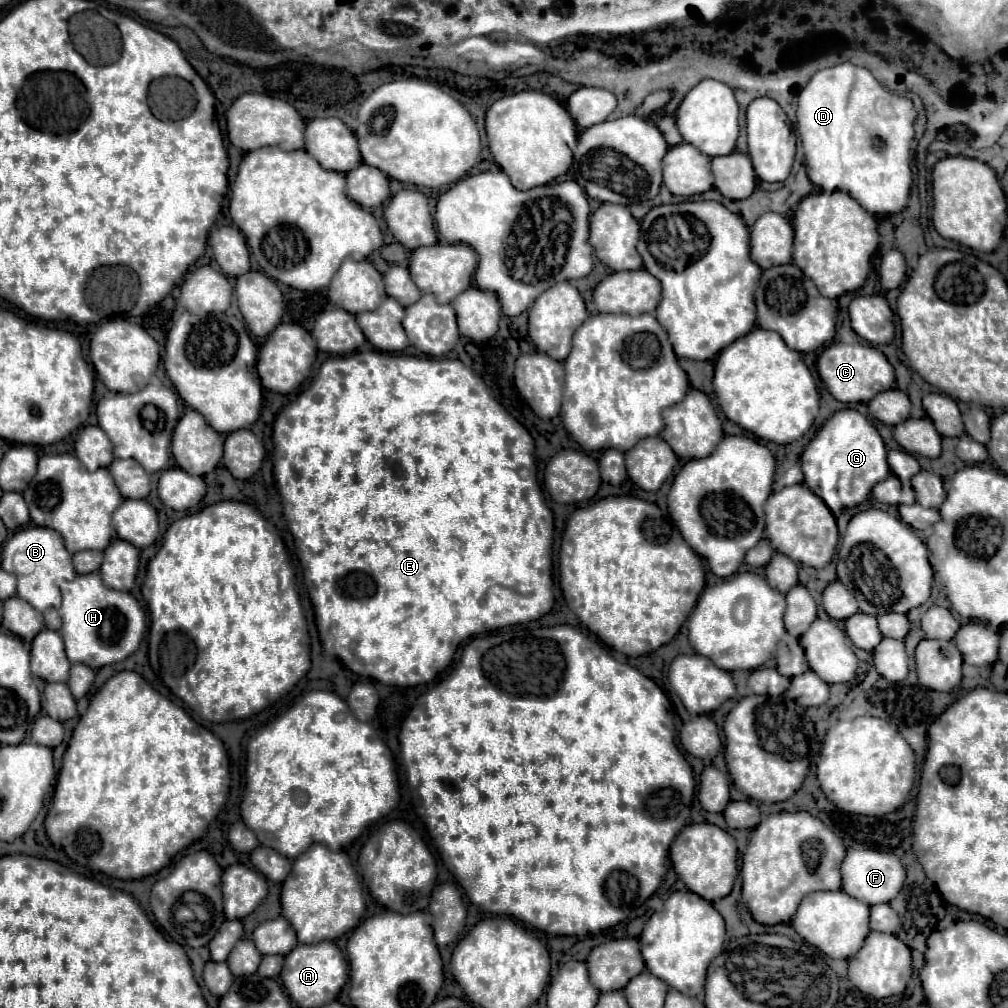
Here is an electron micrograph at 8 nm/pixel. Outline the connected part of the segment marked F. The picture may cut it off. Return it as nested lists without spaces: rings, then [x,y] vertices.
[[[849,850],[847,858],[843,860],[841,874],[843,874],[843,890],[869,906],[891,902],[905,884],[905,870],[899,858],[895,858],[895,854],[879,850]]]

